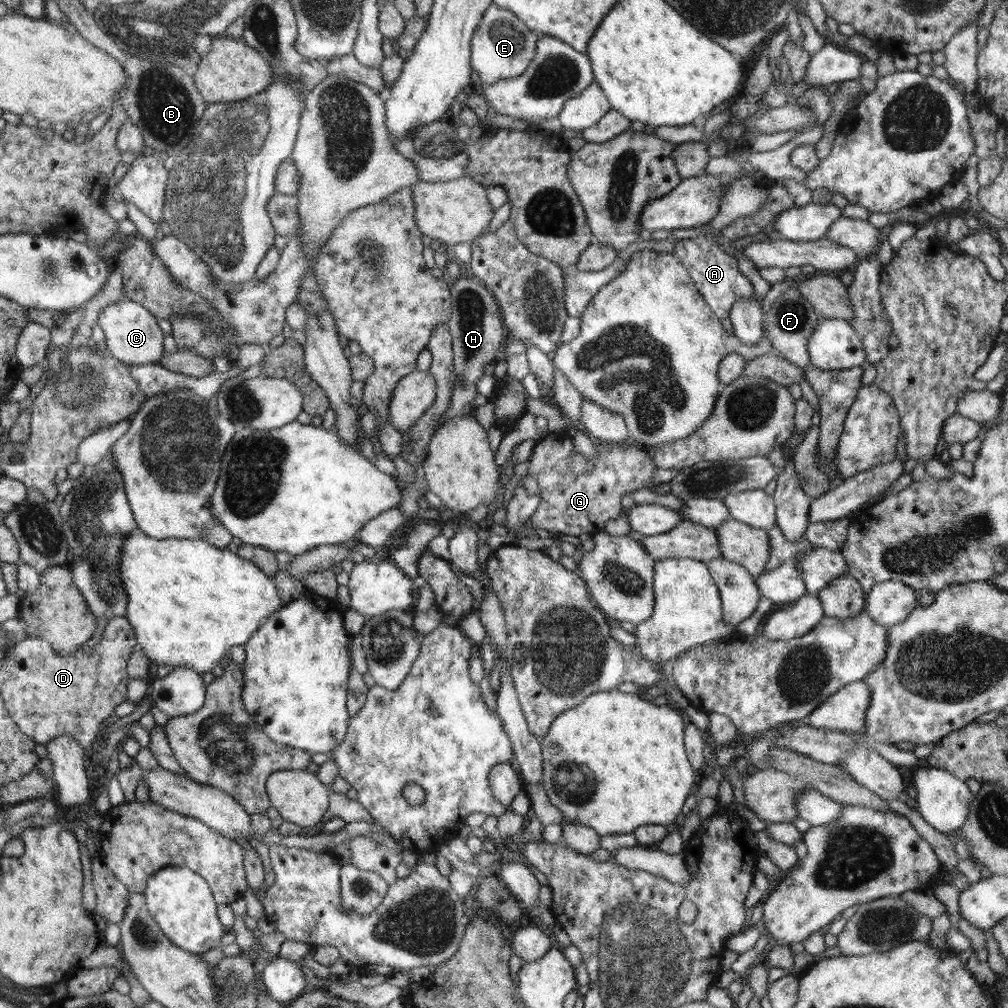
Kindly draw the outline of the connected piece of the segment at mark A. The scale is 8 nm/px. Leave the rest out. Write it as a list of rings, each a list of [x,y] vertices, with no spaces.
[[[706,236],[676,239],[673,254],[684,265],[684,268],[687,268],[696,290],[718,319],[729,318],[736,301],[754,298],[754,285],[740,273],[738,259],[726,253],[714,239],[708,239]]]

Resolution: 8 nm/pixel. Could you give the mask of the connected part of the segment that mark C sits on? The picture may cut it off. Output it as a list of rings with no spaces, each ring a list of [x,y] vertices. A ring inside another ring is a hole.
[[[120,298],[115,304],[106,306],[98,323],[104,335],[106,335],[106,345],[114,358],[124,365],[146,365],[156,364],[163,360],[164,353],[164,332],[158,326],[158,320],[144,306],[132,300]]]

